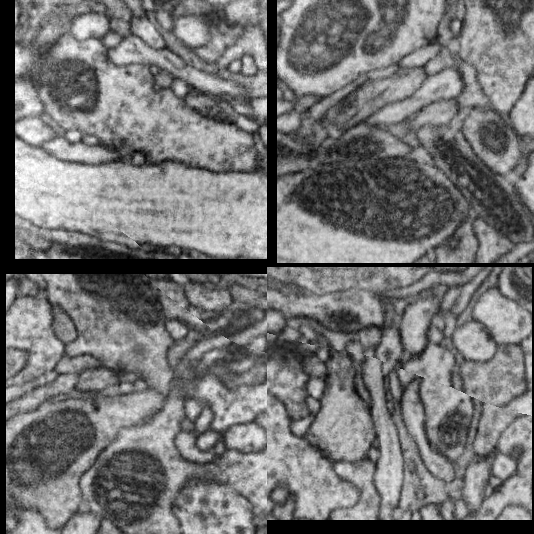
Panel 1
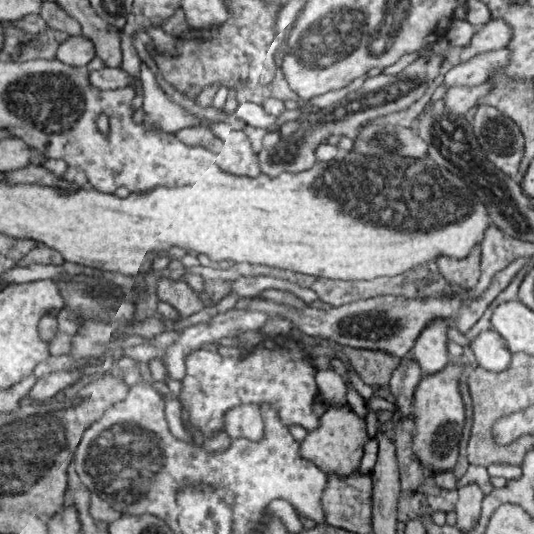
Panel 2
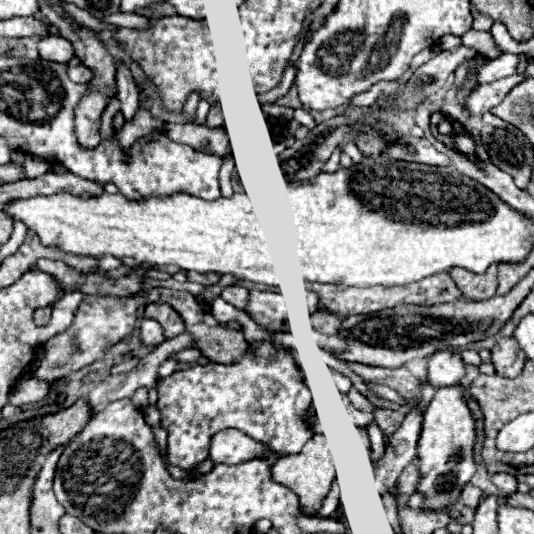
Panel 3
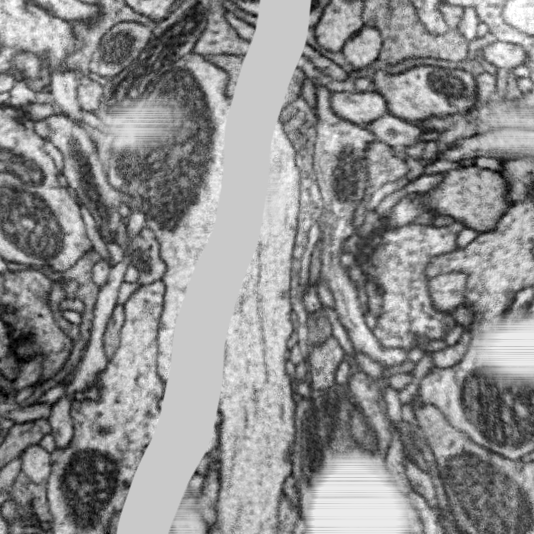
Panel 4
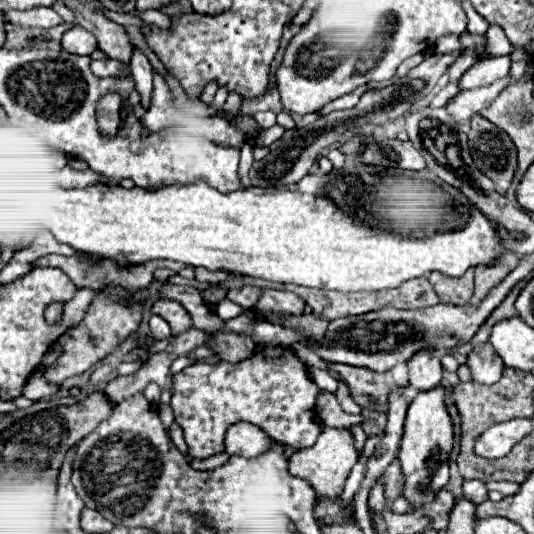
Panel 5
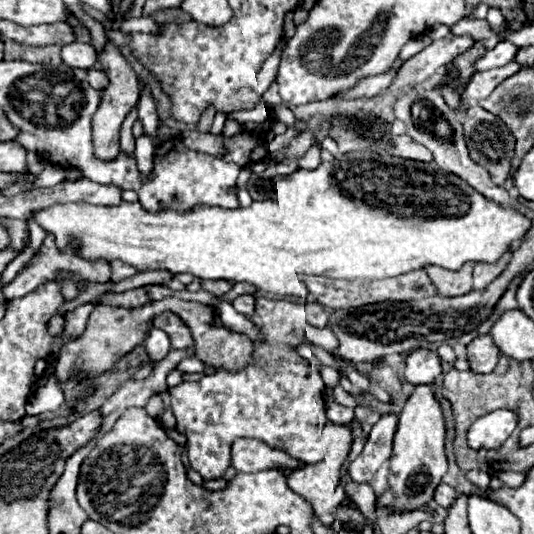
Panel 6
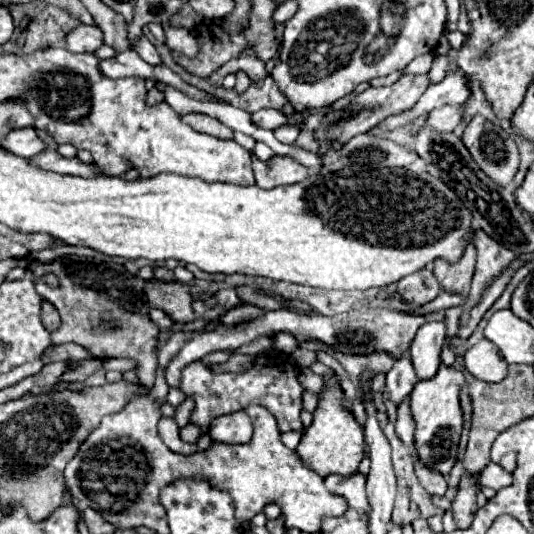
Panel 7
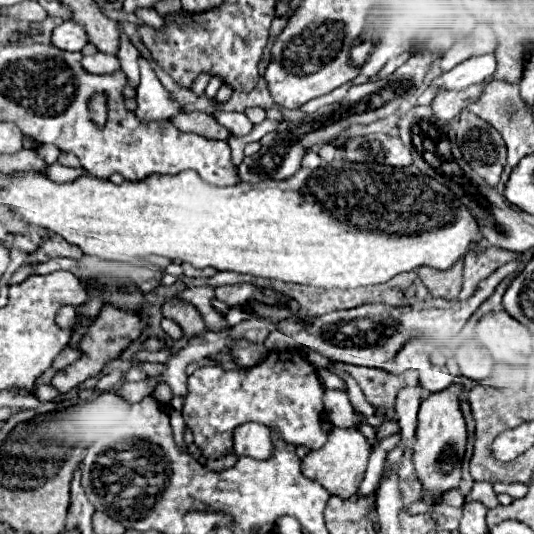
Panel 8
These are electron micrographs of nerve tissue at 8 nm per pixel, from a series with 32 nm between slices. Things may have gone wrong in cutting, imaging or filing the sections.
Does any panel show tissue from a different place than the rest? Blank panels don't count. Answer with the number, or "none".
none

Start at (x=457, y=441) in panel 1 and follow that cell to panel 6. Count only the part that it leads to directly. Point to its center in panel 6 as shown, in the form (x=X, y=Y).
(x=419, y=463)

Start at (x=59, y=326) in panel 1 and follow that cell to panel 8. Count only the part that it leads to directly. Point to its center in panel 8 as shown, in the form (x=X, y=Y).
(x=67, y=317)

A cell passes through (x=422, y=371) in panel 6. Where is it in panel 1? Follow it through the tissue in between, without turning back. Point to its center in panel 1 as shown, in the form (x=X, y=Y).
(x=415, y=321)

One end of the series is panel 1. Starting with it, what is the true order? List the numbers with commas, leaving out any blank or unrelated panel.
1, 7, 4, 2, 8, 5, 3, 6

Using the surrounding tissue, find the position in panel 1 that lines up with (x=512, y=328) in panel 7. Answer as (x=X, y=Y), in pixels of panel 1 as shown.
(x=500, y=308)

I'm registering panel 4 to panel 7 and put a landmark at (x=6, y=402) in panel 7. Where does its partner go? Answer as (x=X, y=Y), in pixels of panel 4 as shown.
(x=451, y=524)

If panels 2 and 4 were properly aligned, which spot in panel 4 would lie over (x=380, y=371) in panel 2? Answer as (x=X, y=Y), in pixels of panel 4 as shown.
(x=394, y=157)

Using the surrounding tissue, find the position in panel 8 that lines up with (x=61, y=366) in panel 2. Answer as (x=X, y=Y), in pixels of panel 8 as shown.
(x=79, y=358)

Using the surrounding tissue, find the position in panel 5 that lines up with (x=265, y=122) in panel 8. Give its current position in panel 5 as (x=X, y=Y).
(x=276, y=126)

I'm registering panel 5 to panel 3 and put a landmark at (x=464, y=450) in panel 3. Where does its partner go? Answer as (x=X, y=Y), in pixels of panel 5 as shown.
(x=440, y=458)

